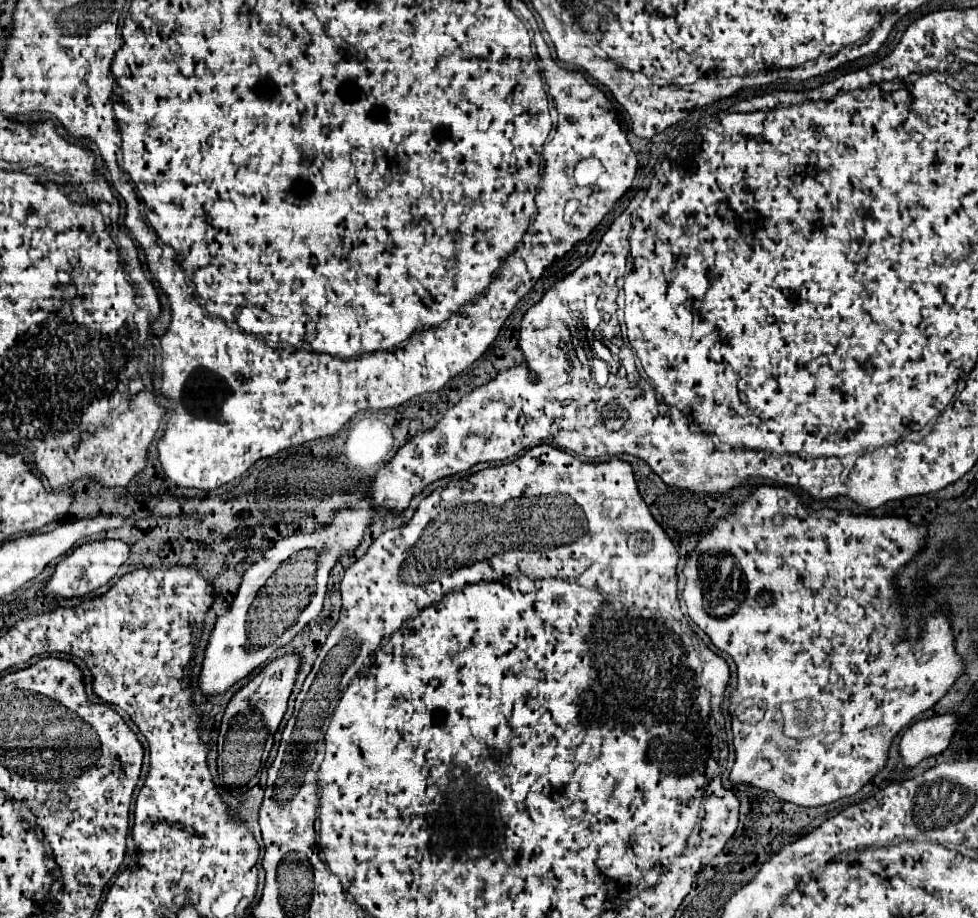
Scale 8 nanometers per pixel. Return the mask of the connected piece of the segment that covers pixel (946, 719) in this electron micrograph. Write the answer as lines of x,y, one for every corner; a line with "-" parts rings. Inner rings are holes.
954,713
934,715
910,725
900,741
900,755
906,767
918,765
922,759
942,753
956,733
960,717

